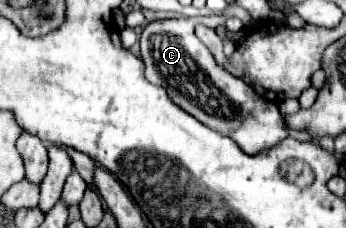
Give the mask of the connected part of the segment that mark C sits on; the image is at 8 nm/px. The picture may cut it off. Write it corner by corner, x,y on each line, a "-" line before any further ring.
165,18
149,22
139,38
145,78
163,86
173,104
203,122
205,126
229,136
245,154
257,154
261,148
275,146
287,138
279,108
261,98
249,84
227,72
215,62
207,46
195,36
197,18

